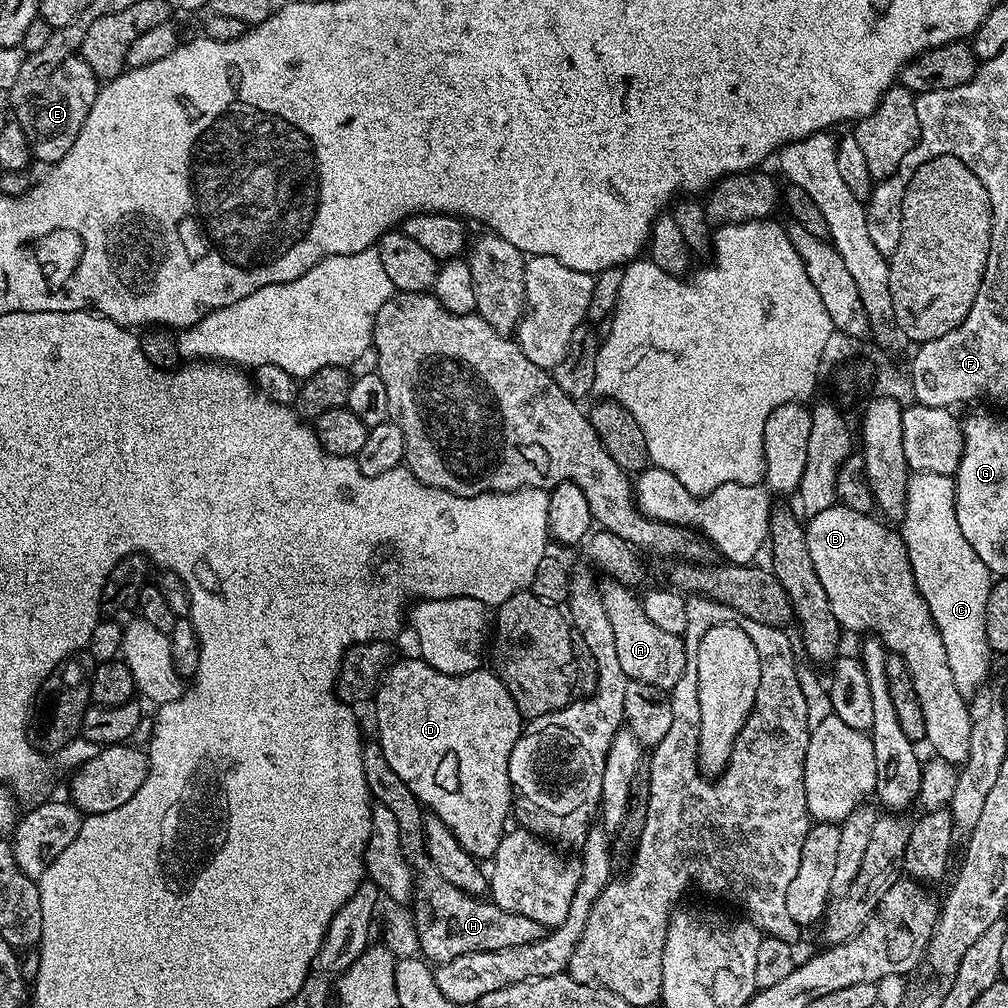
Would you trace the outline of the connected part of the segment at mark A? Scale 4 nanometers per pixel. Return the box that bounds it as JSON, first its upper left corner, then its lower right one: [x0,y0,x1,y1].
[603,586,688,690]

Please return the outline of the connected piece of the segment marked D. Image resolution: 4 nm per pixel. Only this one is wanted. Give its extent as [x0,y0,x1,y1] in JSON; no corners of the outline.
[374,658,522,862]

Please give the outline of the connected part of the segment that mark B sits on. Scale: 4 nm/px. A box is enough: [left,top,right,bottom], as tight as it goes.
[804,502,974,766]

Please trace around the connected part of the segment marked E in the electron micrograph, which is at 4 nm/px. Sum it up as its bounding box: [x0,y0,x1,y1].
[18,54,101,166]

